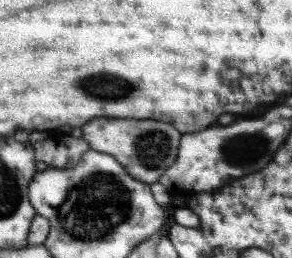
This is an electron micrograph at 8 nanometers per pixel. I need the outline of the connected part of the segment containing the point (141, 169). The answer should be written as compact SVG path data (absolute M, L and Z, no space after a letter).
M96 118L96 122L88 122L88 126L82 126L84 140L91 145L92 150L102 152L118 159L120 163L140 182L152 185L159 182L160 177L167 172L168 166L174 164L178 156L178 144L183 133L180 134L176 128L172 128L166 122L156 120L120 120L120 118Z

